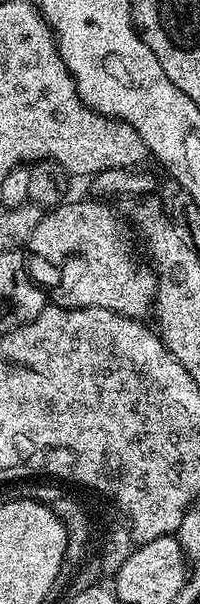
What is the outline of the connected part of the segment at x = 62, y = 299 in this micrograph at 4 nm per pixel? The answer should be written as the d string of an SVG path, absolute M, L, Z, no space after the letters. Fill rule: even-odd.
M65 200L60 205L52 207L48 212L42 213L41 220L35 232L31 232L28 253L41 262L50 262L61 273L51 298L56 305L68 310L79 308L107 308L116 314L138 320L148 319L157 301L157 275L148 261L137 259L137 250L133 247L134 235L128 225L121 226L117 214L108 206L108 201L93 200L97 202L71 202Z

